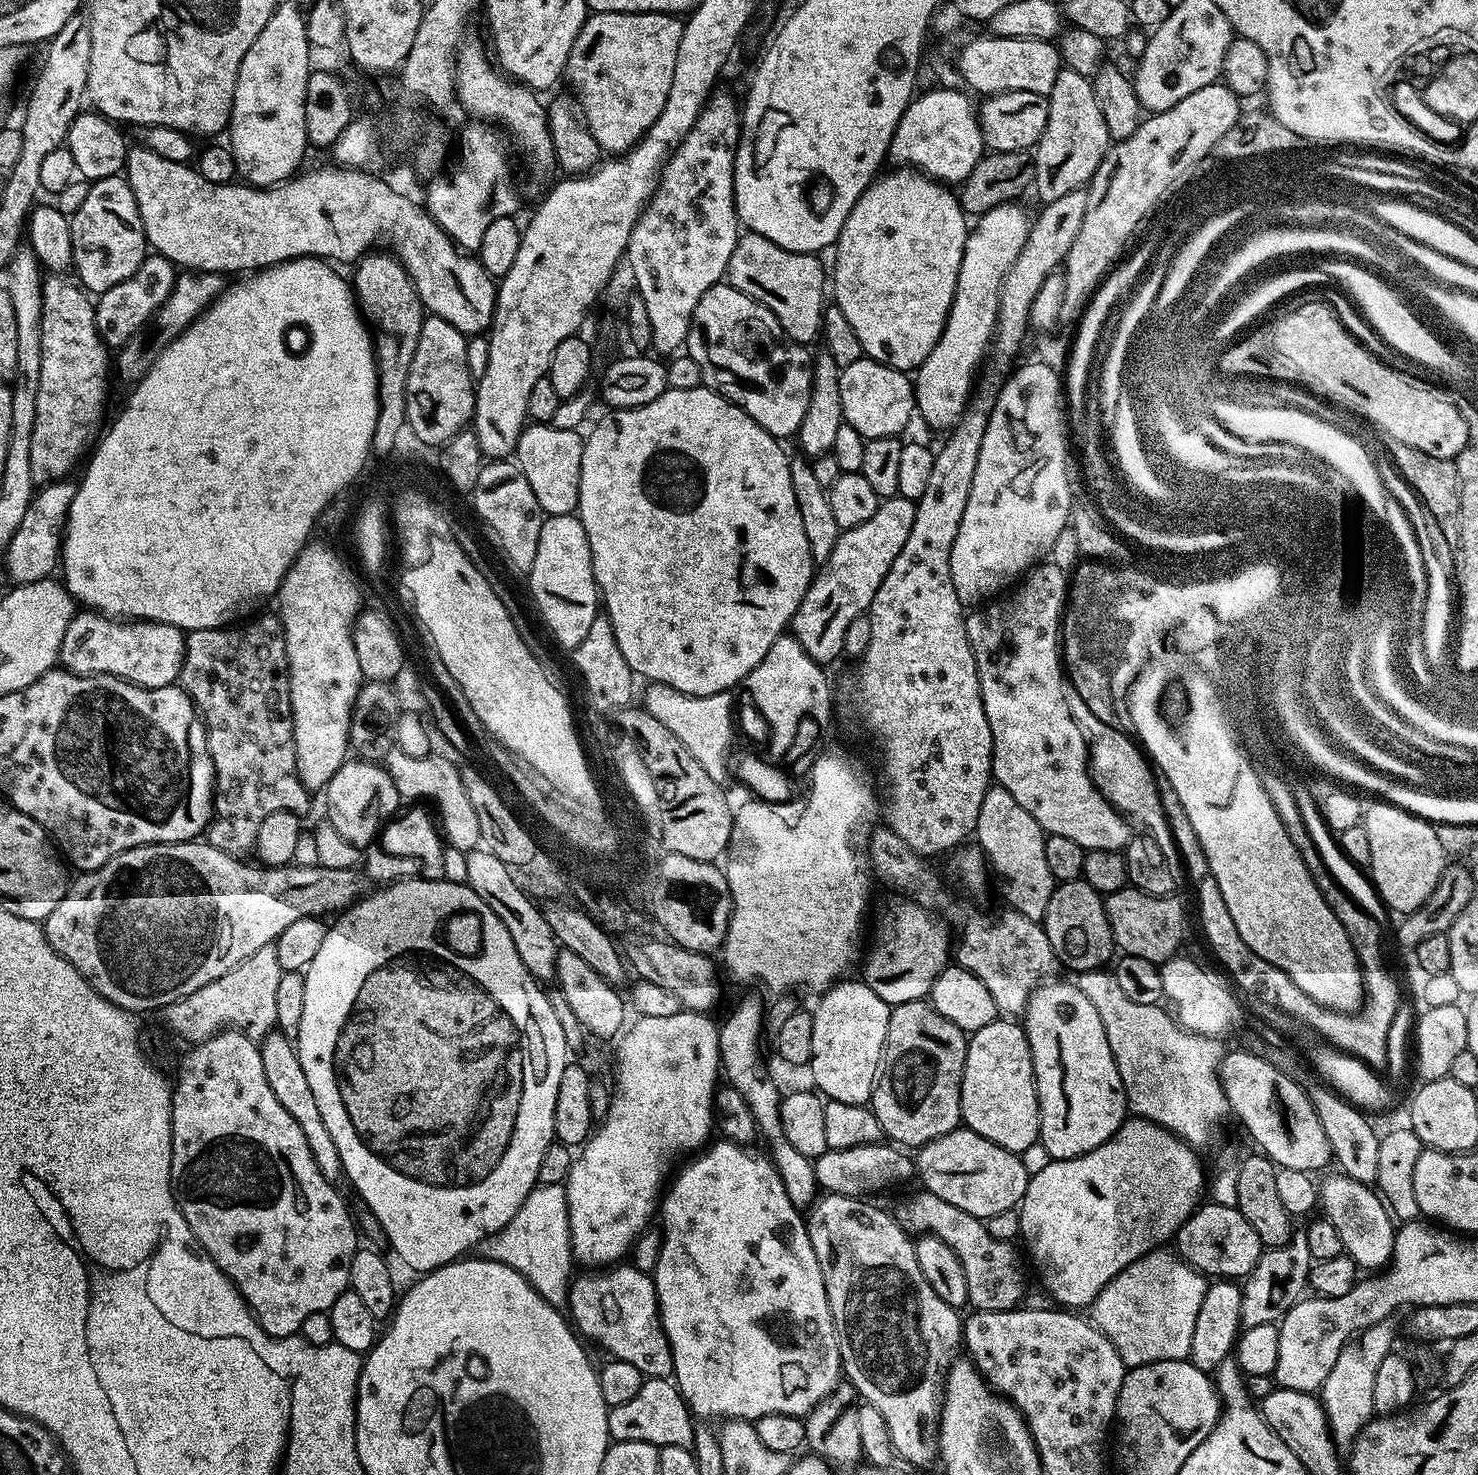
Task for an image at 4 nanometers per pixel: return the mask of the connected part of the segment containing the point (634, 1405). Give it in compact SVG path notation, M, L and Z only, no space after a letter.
M654 1376L645 1379L638 1394L634 1394L630 1402L622 1402L622 1406L608 1409L606 1432L613 1441L650 1442L658 1449L666 1446L691 1449L698 1436L692 1429L692 1420L694 1421L693 1413L675 1383L671 1379Z

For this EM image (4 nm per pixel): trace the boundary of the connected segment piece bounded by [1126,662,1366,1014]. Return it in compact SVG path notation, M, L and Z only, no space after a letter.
M1152 662L1143 667L1139 672L1139 676L1133 681L1126 695L1126 707L1131 727L1136 727L1137 733L1135 732L1135 735L1142 745L1143 751L1150 757L1151 763L1155 765L1158 772L1158 767L1160 767L1161 773L1159 772L1159 775L1161 777L1163 777L1162 775L1168 776L1166 784L1173 788L1174 793L1178 796L1178 802L1181 804L1182 810L1185 811L1186 818L1190 820L1190 826L1193 827L1201 850L1206 855L1209 873L1218 882L1218 890L1222 893L1222 902L1226 902L1226 910L1231 911L1230 918L1234 918L1236 933L1242 938L1242 942L1246 942L1250 946L1250 950L1254 950L1258 954L1258 958L1271 960L1274 966L1281 968L1295 982L1298 990L1302 990L1308 995L1309 1000L1335 1012L1343 1010L1349 1010L1354 1014L1359 1012L1366 999L1362 993L1364 973L1360 971L1360 963L1354 958L1350 938L1344 934L1342 922L1338 922L1335 914L1328 911L1328 904L1320 897L1319 890L1315 888L1312 875L1305 872L1302 858L1296 856L1294 842L1290 842L1286 838L1286 830L1281 826L1282 818L1278 818L1278 810L1274 810L1270 798L1266 798L1266 792L1262 790L1262 778L1255 773L1245 750L1243 752L1240 749L1240 744L1236 741L1231 726L1228 725L1229 717L1223 710L1220 695L1212 680L1205 673L1203 676L1200 672L1190 673L1185 680L1172 680L1170 669L1163 668L1162 665Z

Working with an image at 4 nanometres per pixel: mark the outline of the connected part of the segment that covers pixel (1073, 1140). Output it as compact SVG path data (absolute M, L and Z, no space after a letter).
M1075 983L1060 984L1057 988L1044 986L1033 995L1022 1016L1022 1027L1032 1055L1036 1093L1040 1103L1040 1139L1039 1143L1054 1160L1069 1160L1090 1150L1098 1150L1117 1130L1129 1115L1126 1090L1122 1086L1122 1074L1110 1054L1110 1042L1106 1042L1106 1026L1098 1018L1098 1010L1090 1003L1090 998L1082 994Z

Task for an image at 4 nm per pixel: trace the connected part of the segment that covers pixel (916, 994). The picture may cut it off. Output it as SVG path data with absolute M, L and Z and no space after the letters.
M896 898L893 904L888 904L884 908L884 913L876 920L876 937L872 940L872 949L867 949L863 957L864 976L863 983L878 994L889 1006L895 1006L902 1002L914 1002L923 1000L931 993L932 984L938 978L942 969L950 964L950 944L948 948L948 932L935 920L933 913L921 904L907 898Z

